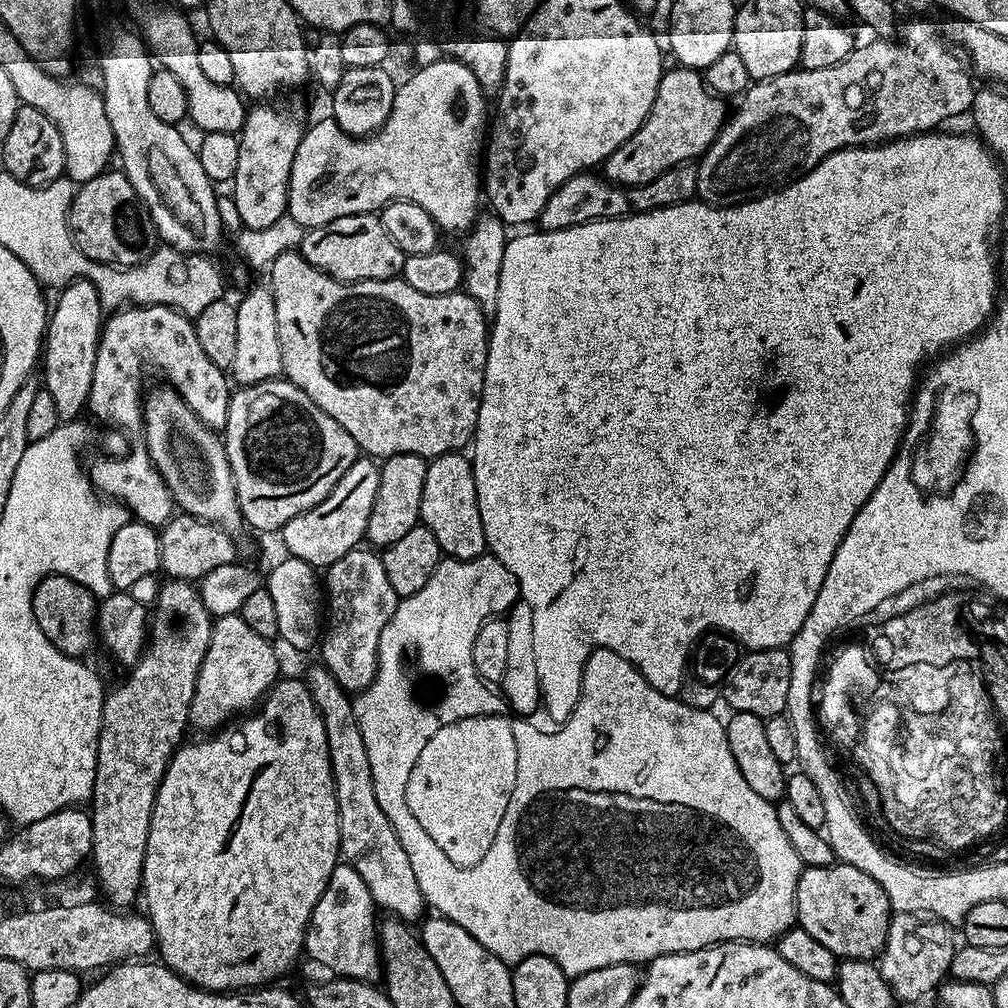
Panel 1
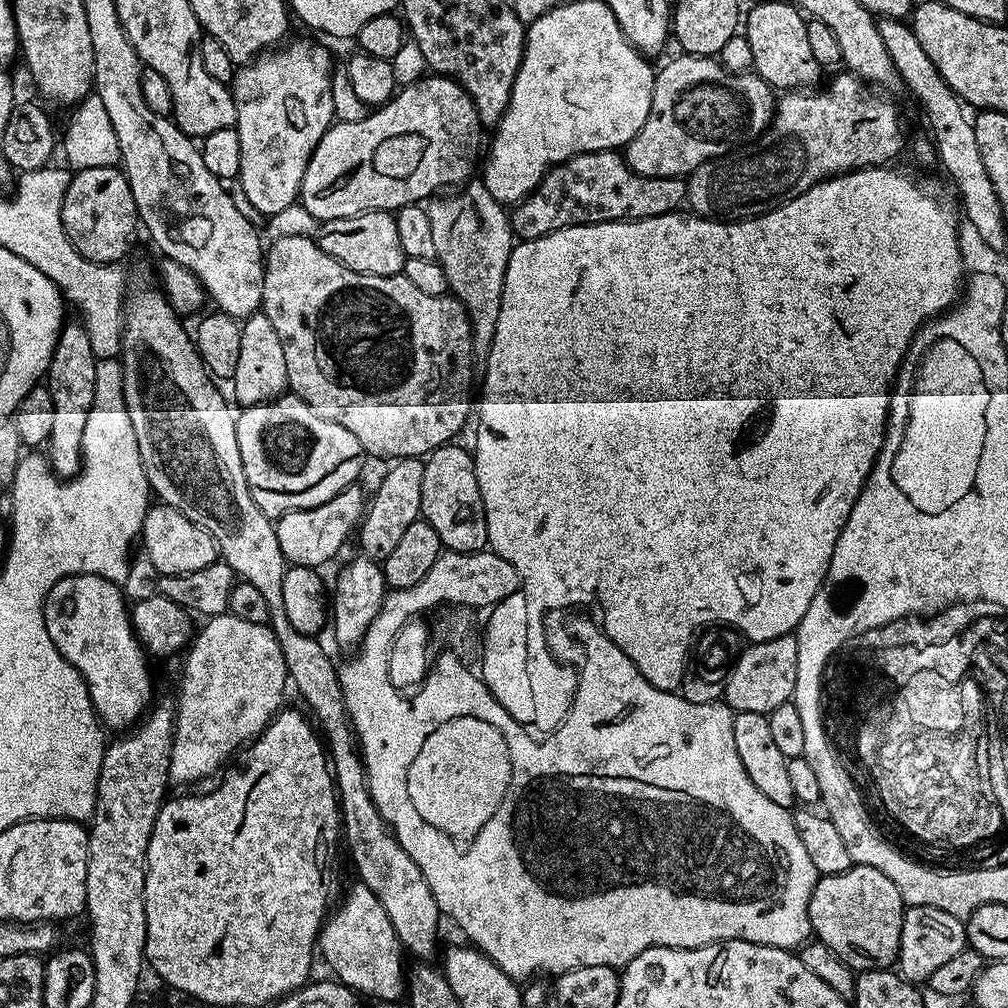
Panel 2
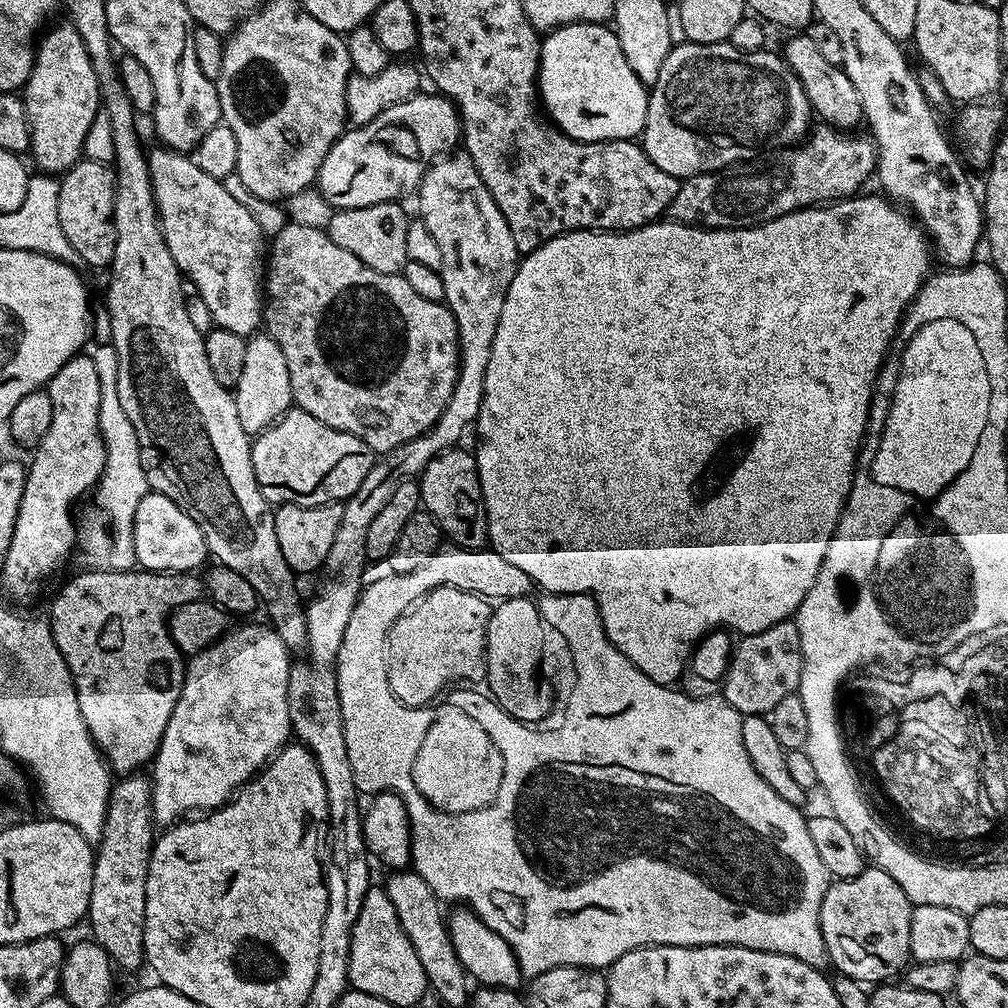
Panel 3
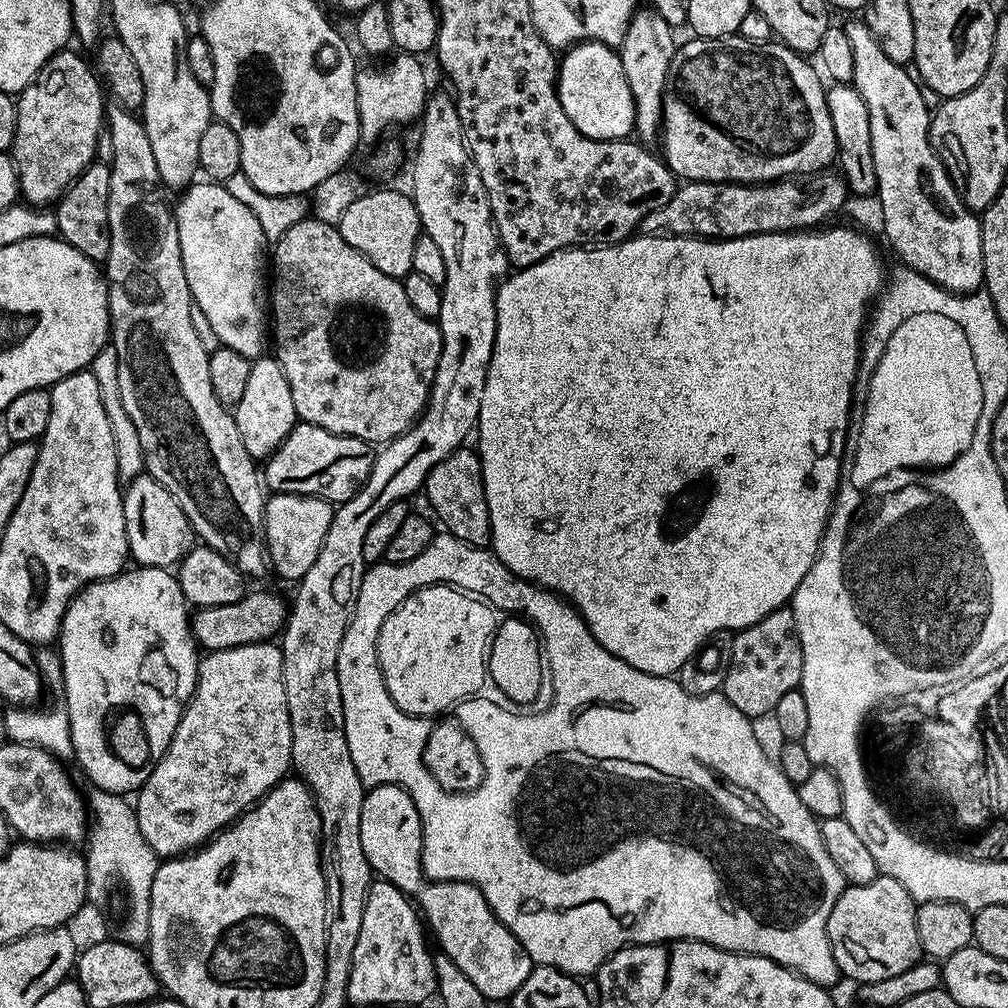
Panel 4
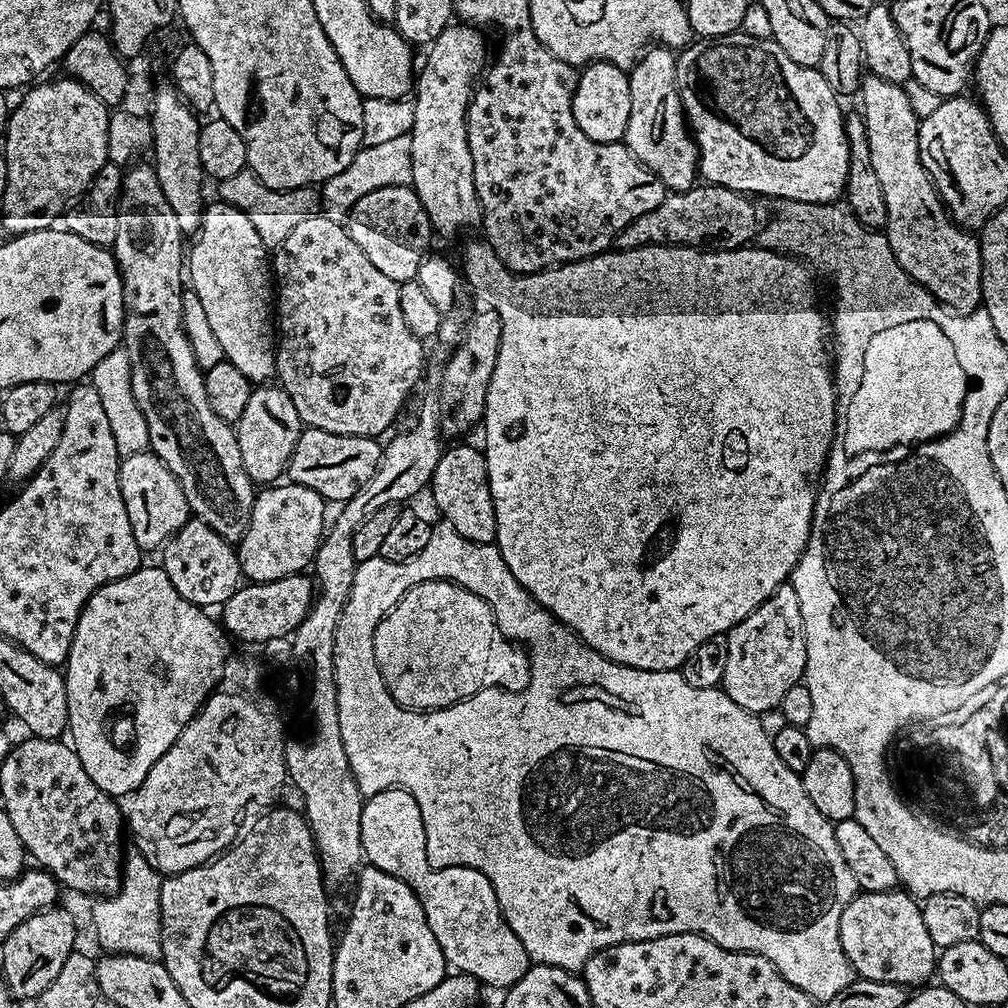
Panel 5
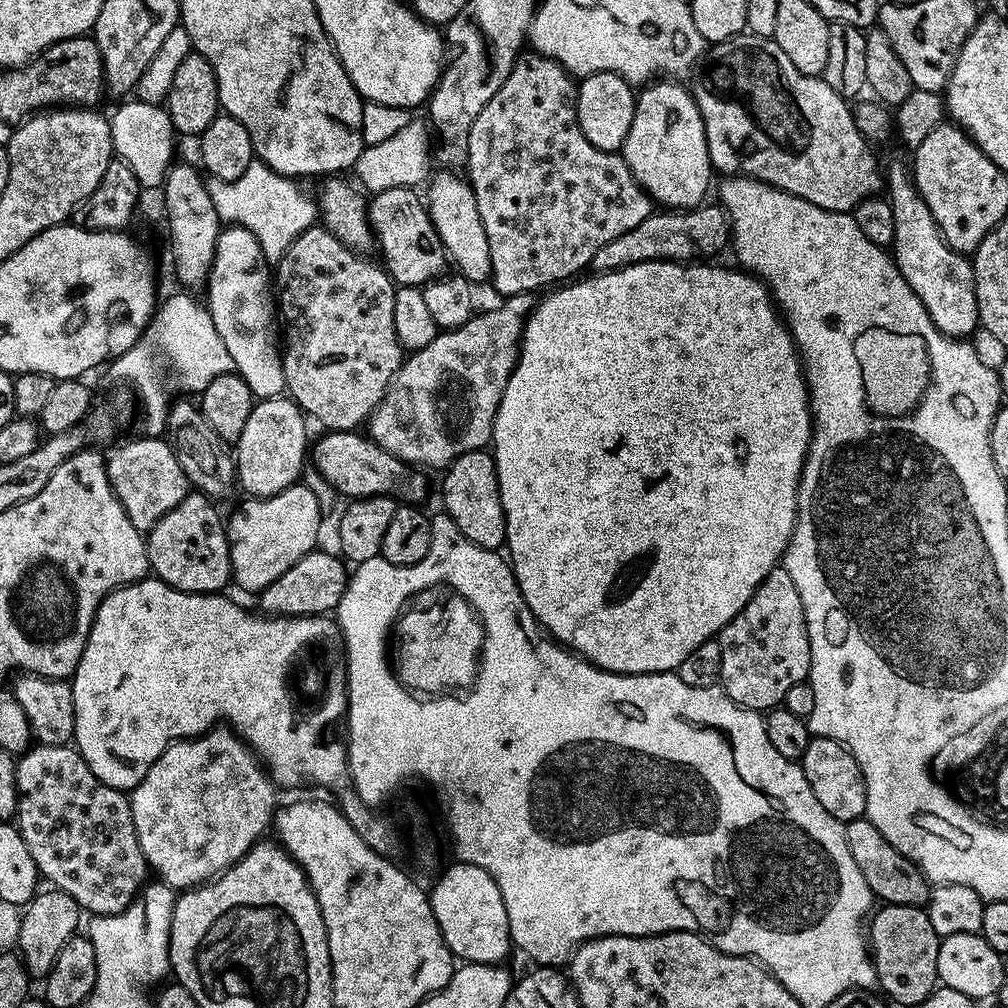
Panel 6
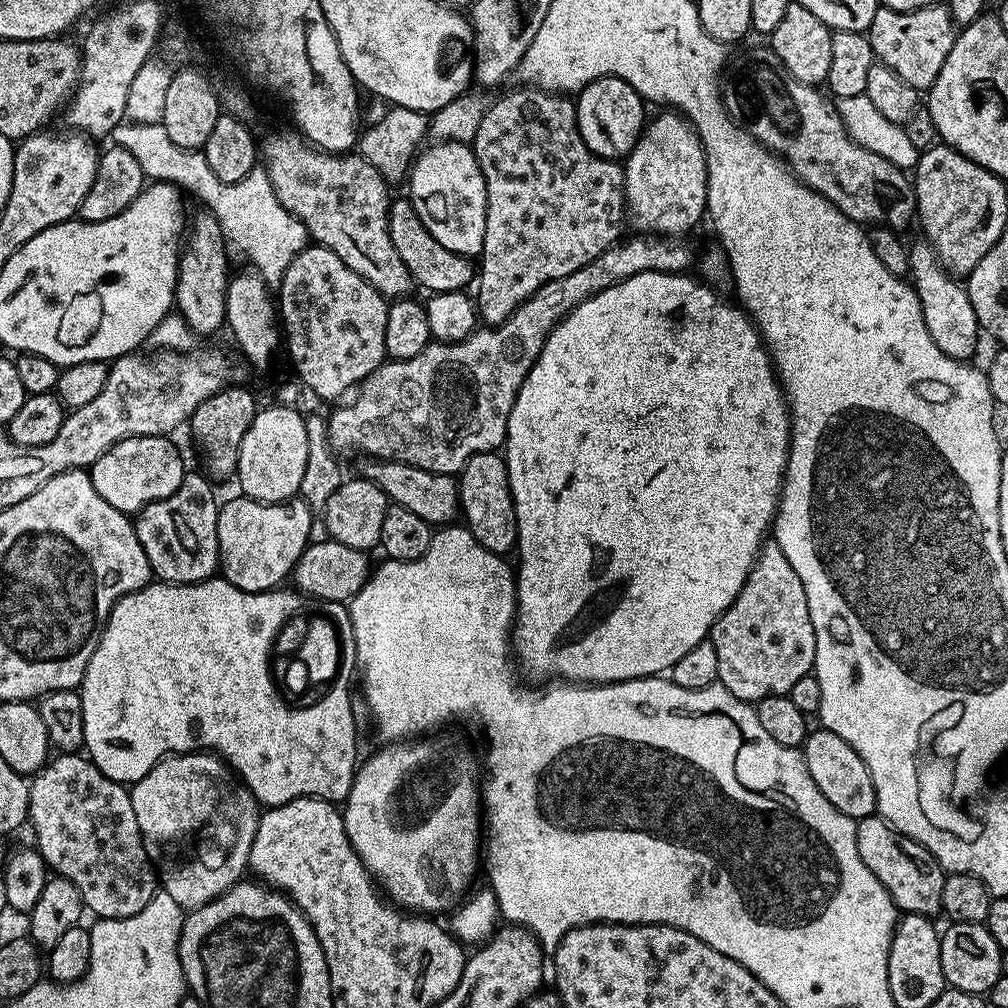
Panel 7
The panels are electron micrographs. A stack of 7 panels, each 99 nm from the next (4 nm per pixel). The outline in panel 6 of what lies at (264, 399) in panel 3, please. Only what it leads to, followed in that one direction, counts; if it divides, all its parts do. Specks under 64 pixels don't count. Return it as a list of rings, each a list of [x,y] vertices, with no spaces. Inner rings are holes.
[[[277,398],[275,400],[261,400],[253,403],[250,418],[246,418],[246,426],[242,426],[242,434],[234,442],[234,459],[236,461],[236,479],[239,487],[249,492],[249,497],[263,498],[278,496],[282,490],[293,487],[296,480],[306,468],[306,449],[309,447],[308,432],[304,429],[305,413],[301,412],[295,400],[291,398]]]

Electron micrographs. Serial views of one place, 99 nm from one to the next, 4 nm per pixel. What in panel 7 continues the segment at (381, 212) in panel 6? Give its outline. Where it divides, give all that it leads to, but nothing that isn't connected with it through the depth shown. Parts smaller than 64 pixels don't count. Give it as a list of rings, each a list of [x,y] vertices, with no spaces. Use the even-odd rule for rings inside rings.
[[[407,198],[393,199],[388,210],[388,237],[392,240],[392,248],[398,252],[398,258],[406,266],[417,285],[428,288],[429,293],[458,292],[467,289],[474,280],[474,264],[467,256],[446,250],[442,242],[438,242],[428,233],[426,226],[414,214],[412,204]]]

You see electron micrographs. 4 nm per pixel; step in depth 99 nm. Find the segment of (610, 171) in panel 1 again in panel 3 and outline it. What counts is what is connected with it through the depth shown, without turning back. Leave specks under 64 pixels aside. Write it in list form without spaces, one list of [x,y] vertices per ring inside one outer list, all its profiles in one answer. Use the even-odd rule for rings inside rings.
[[[677,43],[666,54],[658,82],[650,85],[648,113],[642,133],[642,147],[658,170],[677,178],[719,172],[737,162],[751,162],[773,150],[799,145],[807,137],[814,113],[802,82],[790,70],[783,55],[769,50],[743,52],[730,43]]]

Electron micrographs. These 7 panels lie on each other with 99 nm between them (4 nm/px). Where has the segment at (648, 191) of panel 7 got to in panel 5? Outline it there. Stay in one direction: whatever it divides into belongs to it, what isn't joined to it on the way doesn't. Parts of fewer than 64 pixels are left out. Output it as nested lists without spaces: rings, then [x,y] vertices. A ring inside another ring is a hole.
[[[652,46],[641,55],[628,72],[630,82],[630,118],[626,122],[623,144],[658,178],[669,193],[689,192],[697,187],[700,154],[676,85],[676,58],[673,49]]]

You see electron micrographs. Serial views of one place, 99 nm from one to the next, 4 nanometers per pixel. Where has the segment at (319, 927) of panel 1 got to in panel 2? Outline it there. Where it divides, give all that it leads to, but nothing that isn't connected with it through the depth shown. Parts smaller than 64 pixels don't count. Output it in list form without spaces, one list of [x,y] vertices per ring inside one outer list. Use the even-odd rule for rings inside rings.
[[[359,882],[348,892],[344,905],[337,910],[336,916],[329,915],[320,929],[318,937],[319,951],[324,951],[324,960],[333,968],[335,979],[345,984],[361,997],[377,1000],[399,1000],[406,992],[406,967],[400,939],[396,937],[394,926],[390,926],[390,918],[386,910],[382,910],[382,902],[374,898],[374,894],[366,885]]]

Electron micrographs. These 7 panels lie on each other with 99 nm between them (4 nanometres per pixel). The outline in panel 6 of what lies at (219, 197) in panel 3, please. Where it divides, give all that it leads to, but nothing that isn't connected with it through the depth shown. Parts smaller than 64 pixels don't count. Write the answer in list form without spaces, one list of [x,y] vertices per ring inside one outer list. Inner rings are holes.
[[[221,227],[214,250],[212,269],[206,285],[208,313],[218,326],[222,346],[234,358],[235,373],[250,386],[257,401],[275,400],[285,395],[284,358],[278,339],[278,305],[274,299],[274,276],[267,258],[250,230]]]

